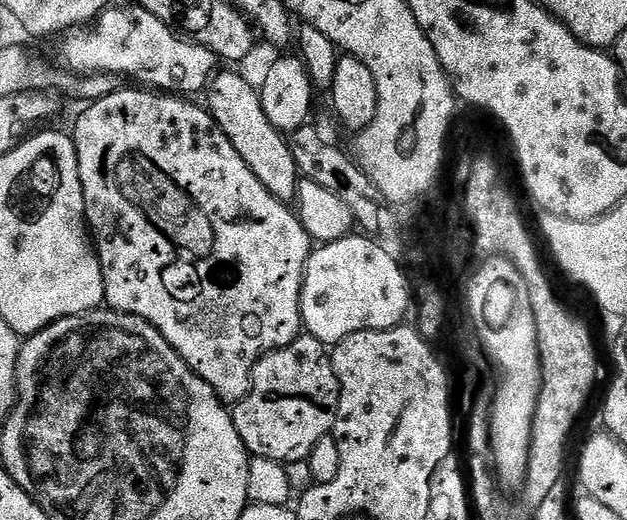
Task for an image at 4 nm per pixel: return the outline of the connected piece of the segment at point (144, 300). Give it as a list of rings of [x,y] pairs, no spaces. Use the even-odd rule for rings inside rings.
[[[124,87],[116,93],[107,95],[99,101],[90,102],[87,109],[75,121],[73,140],[77,151],[77,163],[87,224],[93,238],[95,252],[99,255],[103,272],[103,299],[110,308],[118,313],[137,315],[145,319],[173,347],[187,366],[219,396],[220,401],[228,407],[234,407],[247,398],[251,392],[251,372],[255,364],[274,349],[293,343],[304,332],[301,315],[301,291],[303,290],[303,272],[307,266],[307,258],[313,252],[313,242],[299,222],[298,216],[291,213],[286,204],[277,200],[249,171],[245,159],[237,155],[237,147],[229,143],[229,139],[221,131],[218,123],[202,104],[194,105],[194,100],[184,99],[179,95],[164,95],[159,91],[148,91],[143,87]]]

